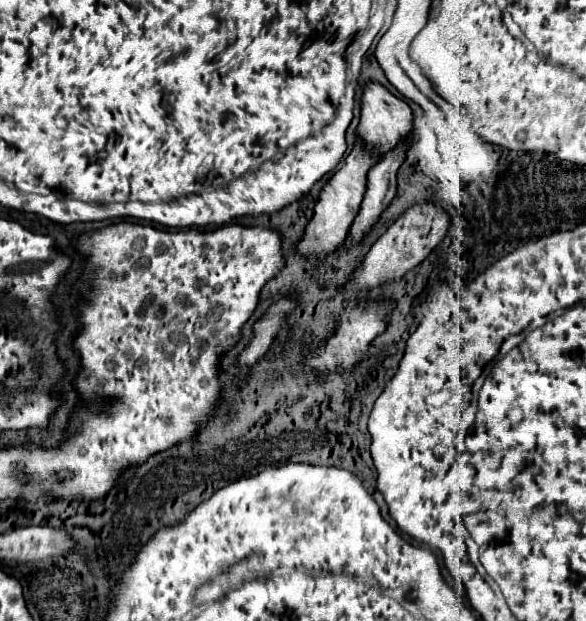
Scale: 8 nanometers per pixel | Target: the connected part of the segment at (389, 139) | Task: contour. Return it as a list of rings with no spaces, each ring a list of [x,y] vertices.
[[[370,81],[364,85],[362,91],[362,99],[360,99],[360,125],[356,129],[356,135],[366,141],[366,145],[372,145],[376,159],[380,155],[384,155],[386,151],[394,149],[394,145],[406,137],[412,129],[412,109],[408,107],[408,103],[404,99],[394,97],[384,85],[380,85],[378,81]]]

